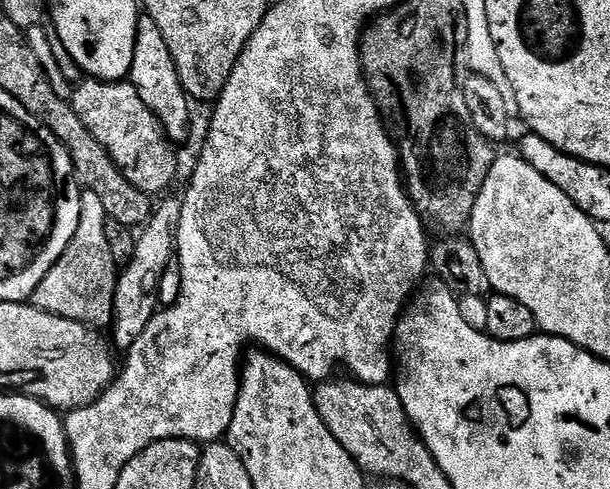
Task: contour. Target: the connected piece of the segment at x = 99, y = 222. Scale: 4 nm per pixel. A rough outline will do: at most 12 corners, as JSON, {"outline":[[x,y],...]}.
{"outline":[[85,201],[31,303],[86,325],[110,318],[119,263],[103,205]]}

